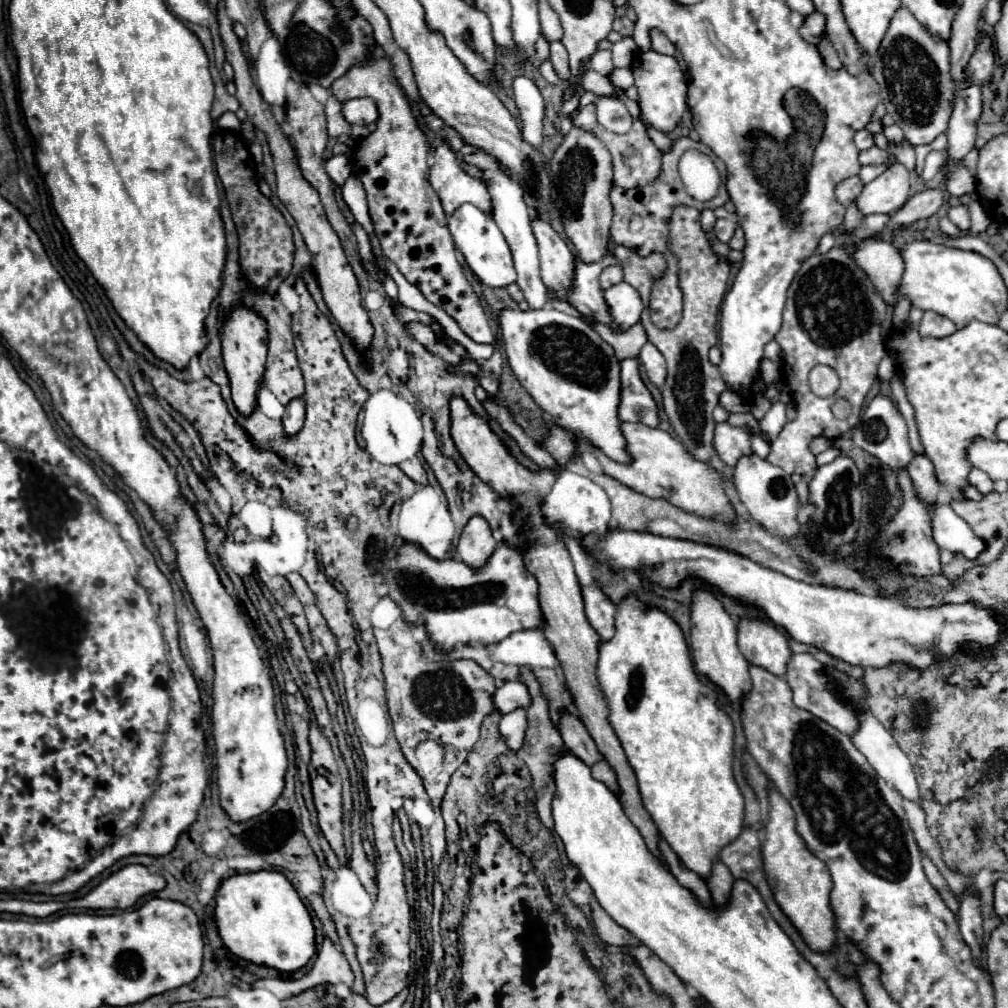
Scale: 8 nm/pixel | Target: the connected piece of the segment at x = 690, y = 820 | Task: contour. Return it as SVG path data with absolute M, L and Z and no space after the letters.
M635 596L617 606L615 636L599 646L597 678L609 702L609 722L619 736L631 768L635 770L645 810L651 814L661 838L681 858L683 866L707 880L719 852L731 844L743 826L743 796L733 778L733 724L717 706L713 688L699 680L681 628L661 610L645 610Z

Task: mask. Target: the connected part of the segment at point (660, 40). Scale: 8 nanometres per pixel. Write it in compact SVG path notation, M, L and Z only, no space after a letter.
M651 30L649 36L651 36L651 48L653 48L655 52L671 54L671 56L675 54L675 46L669 42L669 38L667 38L661 30Z

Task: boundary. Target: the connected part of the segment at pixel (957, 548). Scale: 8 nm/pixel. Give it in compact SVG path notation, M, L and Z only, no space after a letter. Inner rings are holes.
M947 504L935 506L935 510L931 510L931 520L935 542L941 550L961 554L967 560L979 558L985 550L985 542L977 538L971 526L967 526L967 522L963 522L963 518L959 518Z

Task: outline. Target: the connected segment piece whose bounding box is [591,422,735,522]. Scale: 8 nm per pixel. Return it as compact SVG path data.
M621 422L621 432L627 442L627 454L631 456L631 462L615 462L609 456L603 454L597 446L591 446L591 452L599 460L603 472L621 484L649 496L649 498L667 498L675 506L679 506L685 512L693 512L699 516L711 516L717 520L733 520L735 510L729 502L729 496L723 490L721 474L715 472L705 462L695 462L683 446L665 430L661 428L649 428L643 424L631 424Z

